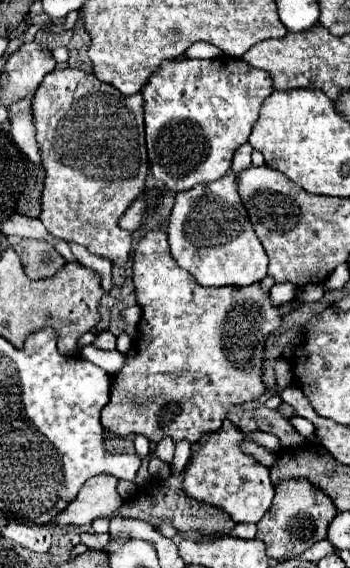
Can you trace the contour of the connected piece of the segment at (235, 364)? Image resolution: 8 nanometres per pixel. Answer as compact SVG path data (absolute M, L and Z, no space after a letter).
M164 231L146 233L134 251L132 271L138 305L142 307L142 319L136 329L138 337L134 339L136 355L126 357L124 367L112 375L110 401L102 409L102 425L120 437L144 435L154 443L162 441L164 437L172 437L176 443L182 439L196 443L204 433L218 431L226 415L236 405L254 401L268 391L266 383L262 381L264 343L282 325L280 307L272 305L266 289L262 289L262 293L254 293L254 285L198 285L190 273L174 263L168 247L168 235Z

